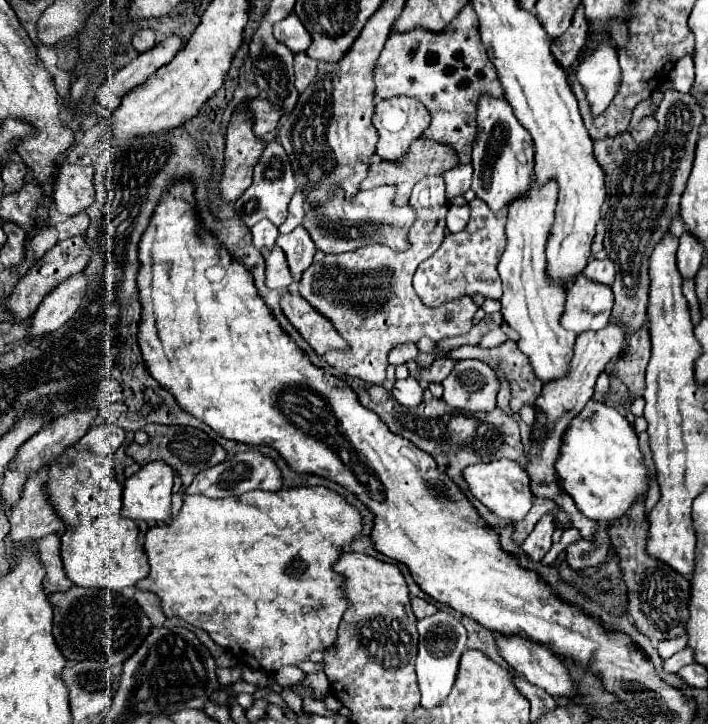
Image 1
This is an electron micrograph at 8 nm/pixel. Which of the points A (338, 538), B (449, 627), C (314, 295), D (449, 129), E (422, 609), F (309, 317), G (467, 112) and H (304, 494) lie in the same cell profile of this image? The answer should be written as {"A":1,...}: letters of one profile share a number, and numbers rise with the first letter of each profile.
{"A":1,"B":2,"C":3,"D":4,"E":5,"F":6,"G":4,"H":1}

